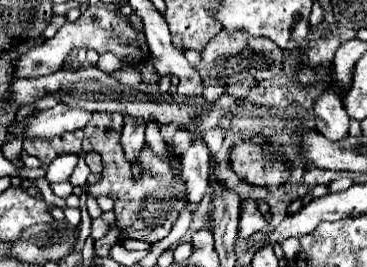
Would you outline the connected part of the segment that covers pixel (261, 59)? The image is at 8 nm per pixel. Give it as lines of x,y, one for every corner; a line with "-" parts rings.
218,32
214,40
202,50
202,60
196,72
202,78
202,86
232,86
232,84
252,84
254,80
268,80
276,76
282,68
282,50
268,38
252,38
246,32

